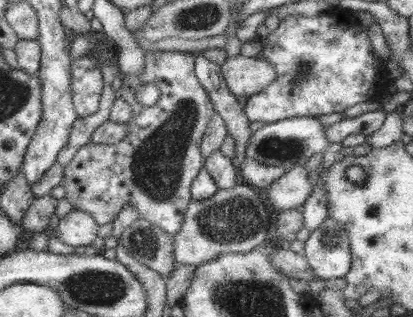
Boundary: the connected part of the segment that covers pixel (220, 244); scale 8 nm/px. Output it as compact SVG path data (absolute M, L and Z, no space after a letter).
M236 182L236 185L230 189L218 189L212 196L201 201L191 200L187 204L182 224L172 238L175 267L194 266L196 268L196 266L209 262L210 259L217 258L222 254L252 251L258 244L266 242L264 238L266 238L269 223L268 206L264 204L264 196L253 190L252 186L246 182Z

